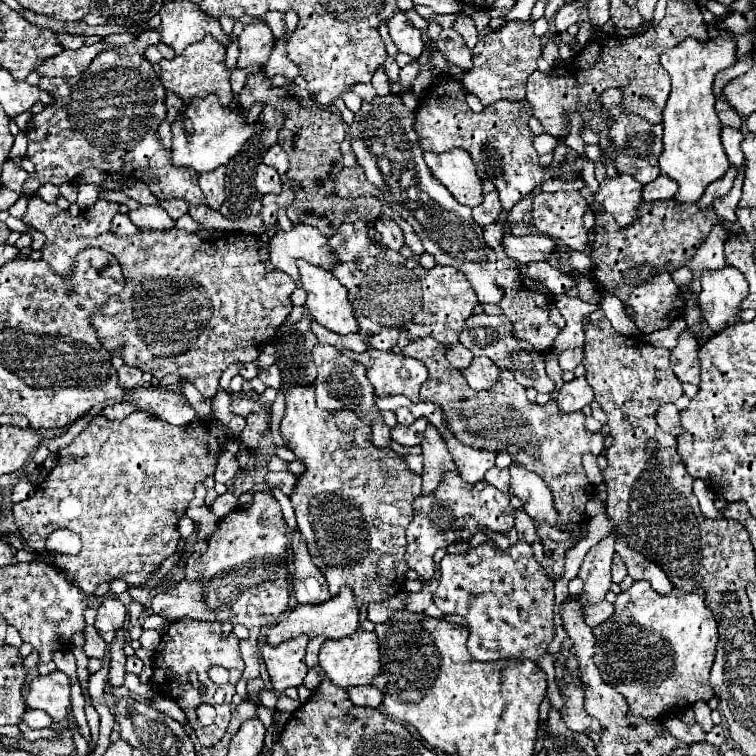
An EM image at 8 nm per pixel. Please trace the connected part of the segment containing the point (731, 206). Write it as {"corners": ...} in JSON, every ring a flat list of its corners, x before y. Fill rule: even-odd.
{"corners":[[744,166,738,170,738,176,734,180,732,190,726,196,716,198,712,204,716,214,720,214,720,218,724,218,728,222,736,222,736,208,738,208,738,202,742,198,742,182,744,182]]}

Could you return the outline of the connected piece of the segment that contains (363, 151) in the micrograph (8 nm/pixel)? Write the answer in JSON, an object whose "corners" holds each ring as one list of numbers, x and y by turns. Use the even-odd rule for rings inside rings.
{"corners":[[396,94,376,96,372,102,362,104,350,126,350,136,352,150,366,178,382,190,392,210,400,212,400,216,414,226,426,252,432,254,438,264,462,270,476,290,480,304,500,304,502,294,494,282,496,252,484,242,482,228,474,222,472,210,458,204,448,188,438,182,424,164,424,150,414,130,414,110,404,106,402,98]]}

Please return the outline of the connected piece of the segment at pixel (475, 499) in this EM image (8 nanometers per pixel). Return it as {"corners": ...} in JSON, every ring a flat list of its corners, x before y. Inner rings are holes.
{"corners":[[458,472,444,474,438,488,428,496,418,496,412,502,412,508,414,520,406,528,406,562,410,570,414,570,420,576,420,582,430,582,434,578,434,554,438,548,446,548,454,542,466,542,478,530,508,534,514,528,514,508,510,506,510,494,496,490,484,480,478,484,468,484,460,478]]}

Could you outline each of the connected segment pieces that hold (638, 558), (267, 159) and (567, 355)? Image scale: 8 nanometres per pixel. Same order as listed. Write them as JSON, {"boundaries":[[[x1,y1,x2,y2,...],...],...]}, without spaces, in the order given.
{"boundaries":[[[618,536,618,538,616,538,616,544,614,544,614,550,616,550,616,554,620,554,620,558,624,560,624,564,626,564,626,568,628,568,628,574,630,574,634,580,648,580,648,582,652,584,652,588,654,588,656,592,660,592,660,594,662,594,662,592,666,594,668,590,674,588,672,582,668,580,668,576,664,574,664,570,658,568,654,562,650,562,644,554,632,550,632,548,628,546,626,538]],[[278,144,270,146,262,160,264,160,264,164,268,164,268,166,276,168,276,170,278,170,278,174,284,174,284,172,288,170,288,158,286,158,284,150,282,150]],[[574,348,574,350,566,350,560,354,560,368,562,370,576,370,576,366,582,362,584,358,584,348]]]}

